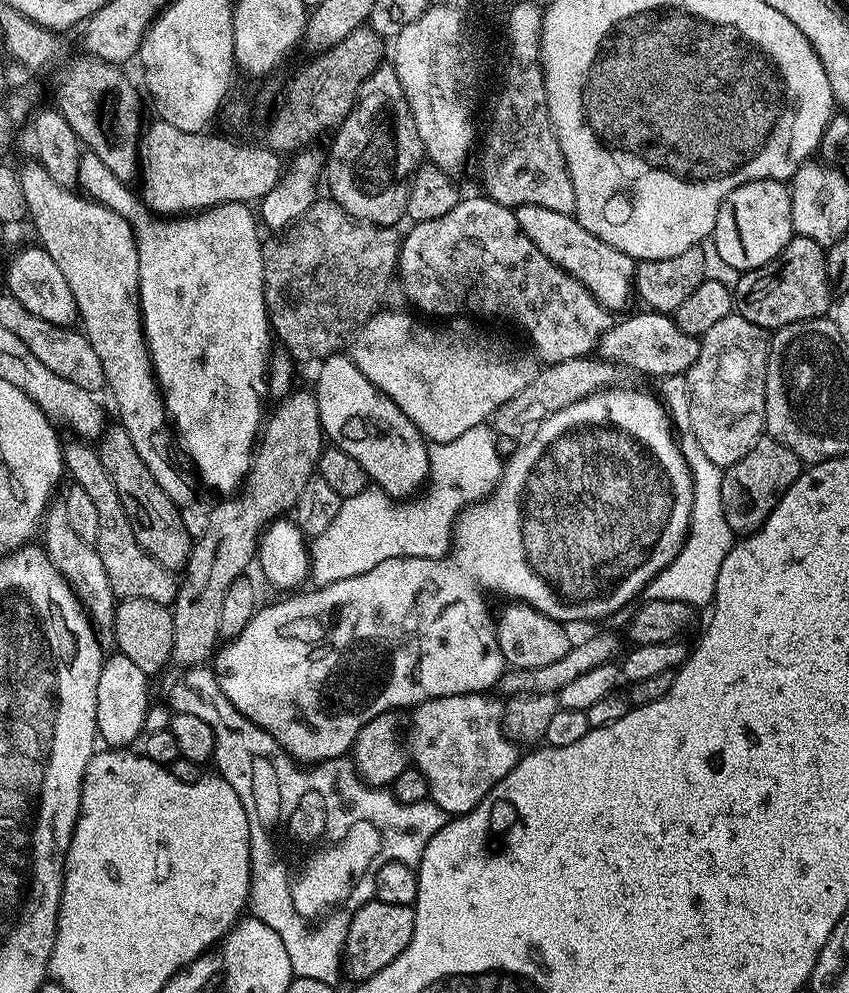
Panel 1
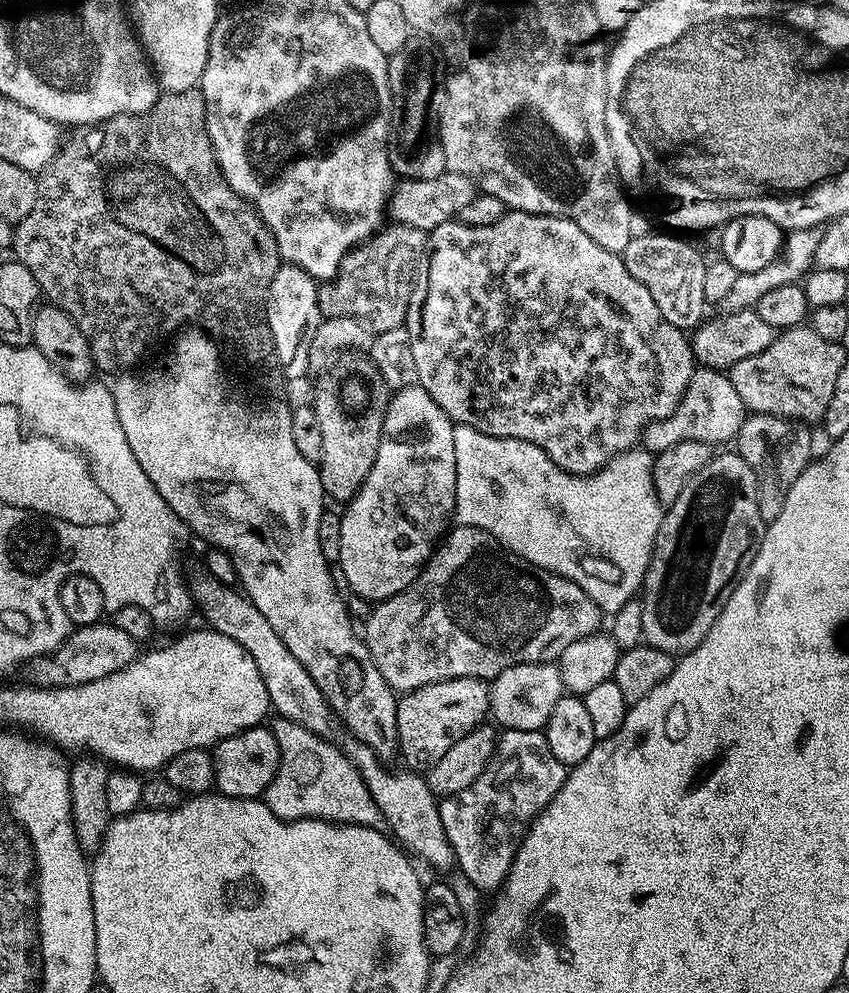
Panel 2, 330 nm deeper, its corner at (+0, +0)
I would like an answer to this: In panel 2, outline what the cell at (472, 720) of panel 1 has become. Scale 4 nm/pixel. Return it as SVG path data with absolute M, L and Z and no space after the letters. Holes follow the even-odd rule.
M506 728L499 733L496 748L477 780L461 793L439 801L442 826L456 855L456 864L478 891L495 893L503 885L529 826L541 810L551 802L554 794L562 790L568 774L569 769L565 764L558 762L558 758L550 754L550 746L543 731Z

